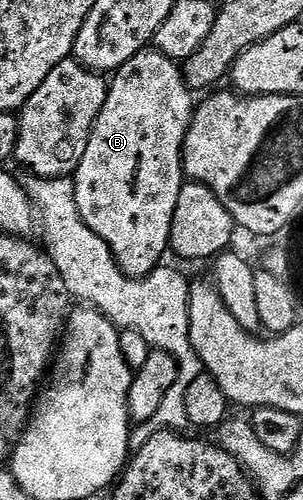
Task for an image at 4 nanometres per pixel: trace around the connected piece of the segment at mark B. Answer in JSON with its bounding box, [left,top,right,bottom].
[73,48,196,278]

